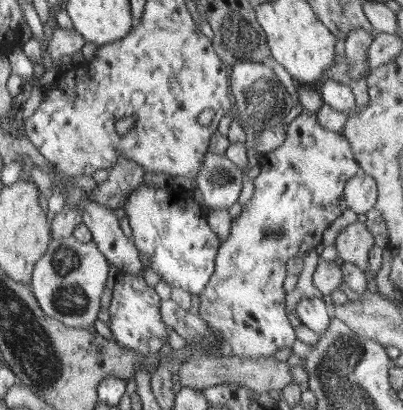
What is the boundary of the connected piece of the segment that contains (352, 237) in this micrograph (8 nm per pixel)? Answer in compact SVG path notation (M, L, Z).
M356 221L345 226L332 244L335 246L337 257L366 270L368 251L374 243L373 236L361 222Z

